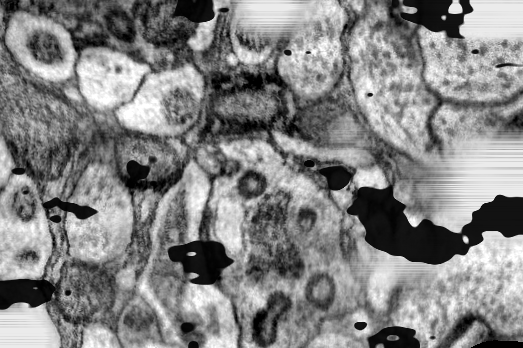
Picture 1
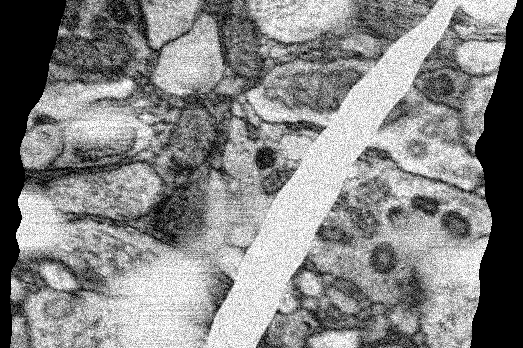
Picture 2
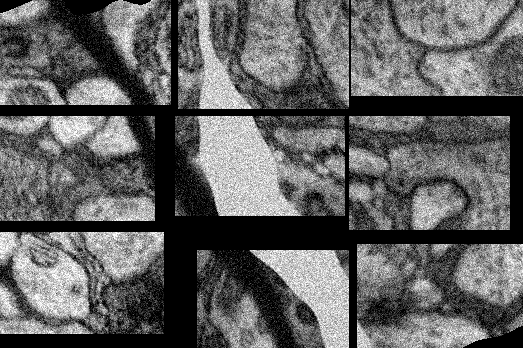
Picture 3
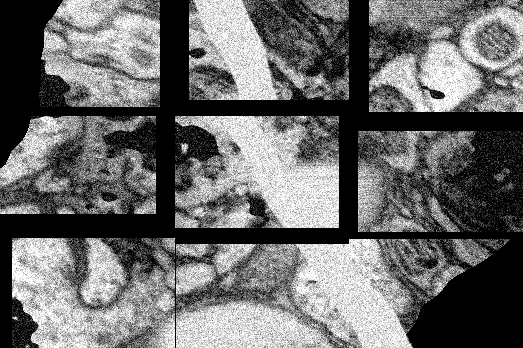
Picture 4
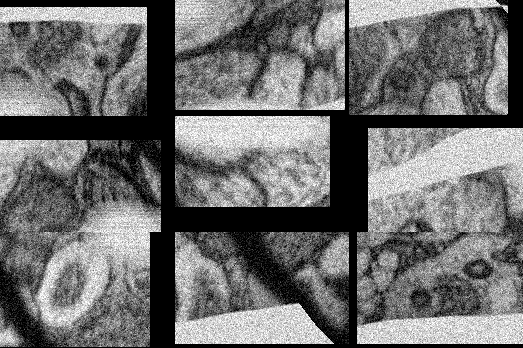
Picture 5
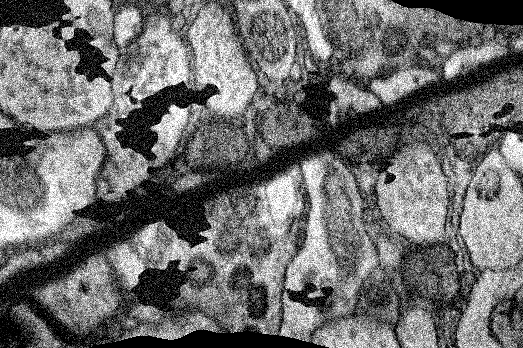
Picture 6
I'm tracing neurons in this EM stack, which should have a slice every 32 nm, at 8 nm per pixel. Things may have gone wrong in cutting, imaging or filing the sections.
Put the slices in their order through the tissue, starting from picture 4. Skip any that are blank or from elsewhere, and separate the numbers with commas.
4, 3, 2, 6, 1, 5

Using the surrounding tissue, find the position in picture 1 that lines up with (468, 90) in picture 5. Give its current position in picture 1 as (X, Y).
(74, 336)

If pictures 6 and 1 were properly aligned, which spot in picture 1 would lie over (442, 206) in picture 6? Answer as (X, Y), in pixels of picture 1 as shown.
(71, 229)

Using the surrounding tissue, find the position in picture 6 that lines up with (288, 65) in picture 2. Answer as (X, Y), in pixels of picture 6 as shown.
(354, 189)

